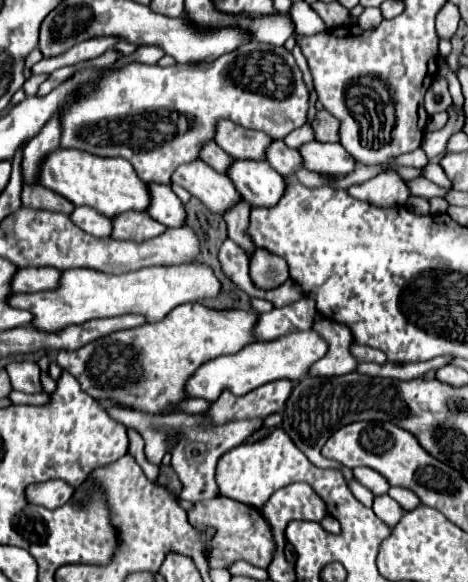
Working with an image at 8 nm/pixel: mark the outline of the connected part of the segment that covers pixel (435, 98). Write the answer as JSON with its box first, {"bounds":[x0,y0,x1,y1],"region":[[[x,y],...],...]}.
{"bounds":[425,78,451,114],"region":[[[435,78],[431,88],[425,94],[425,110],[427,114],[437,114],[437,112],[445,112],[451,106],[451,94],[447,88],[447,80],[445,78]]]}

